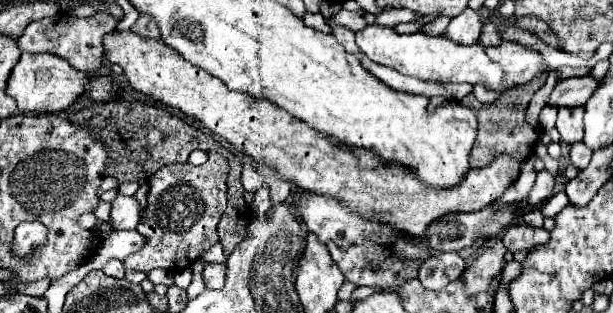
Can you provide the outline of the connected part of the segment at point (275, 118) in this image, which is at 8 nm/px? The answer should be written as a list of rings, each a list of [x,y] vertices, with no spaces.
[[[114,31],[104,37],[104,43],[106,59],[118,63],[130,85],[138,91],[200,119],[212,133],[224,137],[254,161],[272,165],[300,189],[336,197],[356,213],[364,217],[374,213],[380,221],[392,223],[410,235],[424,233],[434,219],[446,213],[470,213],[492,205],[518,179],[520,163],[502,153],[482,169],[468,169],[466,177],[462,177],[454,189],[434,189],[418,181],[418,177],[414,177],[410,169],[404,169],[404,165],[384,163],[378,155],[366,149],[342,145],[334,137],[310,129],[304,121],[298,121],[266,99],[254,99],[240,91],[230,91],[220,79],[194,67],[162,41],[144,39],[132,31]]]

